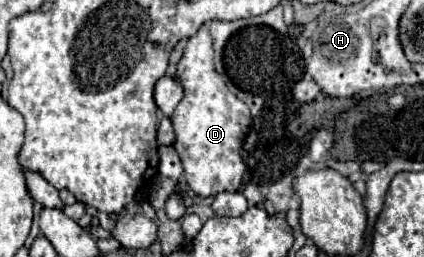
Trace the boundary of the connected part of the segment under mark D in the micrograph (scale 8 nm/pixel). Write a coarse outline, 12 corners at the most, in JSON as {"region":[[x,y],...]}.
{"region":[[207,25],[177,67],[171,115],[199,197],[237,191],[249,107],[215,71]]}

